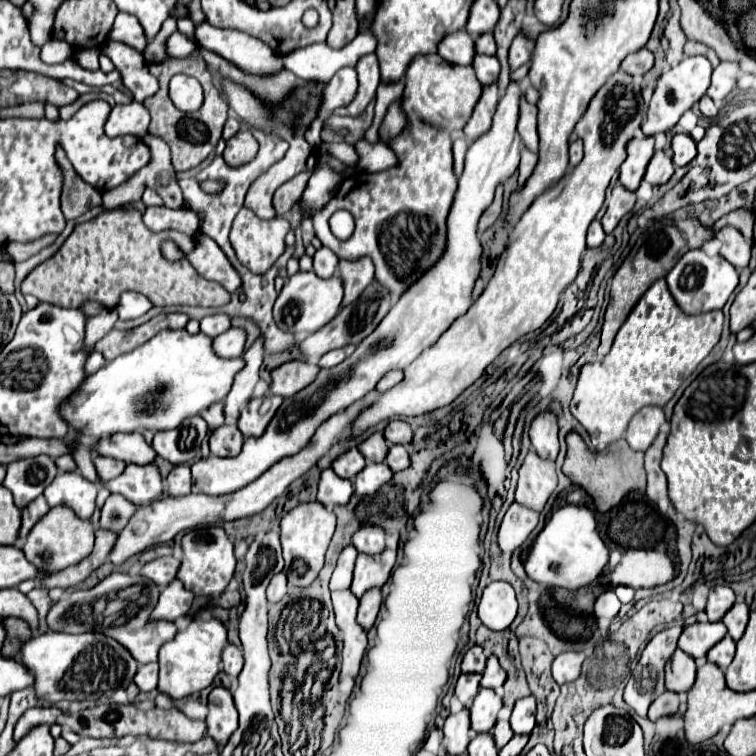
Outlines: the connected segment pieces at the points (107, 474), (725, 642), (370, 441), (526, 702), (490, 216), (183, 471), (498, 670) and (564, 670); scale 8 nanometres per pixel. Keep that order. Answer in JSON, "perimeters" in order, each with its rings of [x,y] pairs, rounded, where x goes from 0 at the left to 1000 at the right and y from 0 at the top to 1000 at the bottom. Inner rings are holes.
{"perimeters":[[[[126,603],[123,606],[123,614],[126,614],[126,619],[128,619],[128,627],[131,627],[131,632],[136,635],[136,638],[144,638],[144,635],[149,635],[152,630],[157,630],[163,622],[165,622],[165,611],[160,611],[160,608],[152,608],[152,606],[142,606],[142,603]]],[[[959,841],[954,849],[948,849],[948,852],[938,860],[935,873],[943,876],[943,878],[948,878],[954,886],[962,886],[962,881],[964,881],[967,873],[970,873],[970,868],[972,868],[972,847],[964,844],[964,841]]],[[[496,571],[483,585],[475,587],[475,598],[483,603],[485,611],[507,611],[515,598],[515,587],[509,585],[504,571]]],[[[697,921],[681,929],[676,944],[676,963],[681,971],[702,971],[708,963],[708,923]]],[[[660,243],[657,246],[657,251],[655,251],[655,262],[652,262],[652,267],[649,267],[649,272],[636,283],[636,288],[634,288],[634,310],[639,310],[657,288],[660,288],[660,283],[663,283],[663,270],[665,270],[665,246]]],[[[237,614],[226,622],[226,627],[218,635],[221,648],[226,656],[245,656],[253,651],[253,624],[247,614]]],[[[647,868],[644,884],[642,884],[639,897],[636,897],[636,907],[639,907],[639,910],[663,913],[665,905],[668,905],[668,899],[671,899],[671,889],[660,881],[660,876],[657,876],[655,868]]],[[[761,860],[742,862],[731,873],[731,897],[734,897],[734,902],[737,905],[747,905],[747,902],[763,899],[771,873],[774,873],[771,862],[761,862]]]]}

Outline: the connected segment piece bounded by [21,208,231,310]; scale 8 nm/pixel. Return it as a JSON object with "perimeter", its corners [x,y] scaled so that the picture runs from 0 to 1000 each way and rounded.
{"perimeter":[[[149,275],[149,278],[136,278],[128,288],[102,296],[94,312],[86,317],[86,323],[78,328],[73,339],[67,339],[62,347],[52,349],[28,376],[30,389],[44,389],[54,399],[73,402],[81,407],[107,407],[110,399],[131,399],[139,407],[152,407],[160,389],[168,384],[192,389],[205,405],[234,405],[234,402],[247,402],[247,405],[269,405],[269,407],[290,407],[306,399],[306,389],[287,373],[271,370],[269,365],[261,362],[255,349],[242,341],[237,347],[224,347],[216,341],[210,323],[213,317],[231,317],[242,333],[258,331],[258,315],[234,304],[218,304],[218,307],[200,307],[189,296],[189,283],[179,275]]]}

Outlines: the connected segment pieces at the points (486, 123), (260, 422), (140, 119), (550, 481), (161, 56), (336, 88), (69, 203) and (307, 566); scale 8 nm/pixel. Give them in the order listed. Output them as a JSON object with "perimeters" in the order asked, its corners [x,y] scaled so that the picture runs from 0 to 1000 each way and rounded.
{"perimeters":[[[[657,111],[639,116],[639,124],[636,124],[636,130],[634,130],[628,146],[626,146],[626,153],[620,156],[618,167],[612,169],[615,180],[618,180],[623,188],[647,175],[647,169],[649,169],[649,164],[652,164],[652,151],[655,151],[657,135],[660,135]]],[[[351,524],[351,526],[337,526],[329,532],[327,540],[319,542],[319,553],[316,553],[316,569],[321,571],[321,577],[327,579],[340,579],[351,571],[351,566],[356,563],[358,553],[364,550],[364,545],[369,542],[374,526],[366,524]]],[[[171,135],[163,140],[149,140],[144,159],[139,164],[142,180],[163,180],[163,177],[176,177],[189,183],[197,169],[197,148],[189,138],[184,135]]],[[[700,598],[692,616],[687,619],[681,664],[700,675],[716,677],[734,646],[737,646],[734,611],[721,611],[710,606],[710,601]]],[[[224,24],[216,32],[216,37],[210,40],[210,45],[197,56],[197,66],[192,66],[192,77],[200,82],[213,82],[221,77],[218,71],[218,53],[234,40],[234,34],[224,34]]],[[[451,90],[433,111],[430,111],[430,127],[425,127],[425,140],[411,161],[409,172],[403,175],[406,188],[419,196],[422,193],[422,175],[427,169],[427,161],[440,151],[443,143],[459,140],[472,122],[472,95],[470,90]]],[[[75,196],[73,209],[83,228],[83,254],[81,254],[83,283],[99,283],[99,288],[104,288],[115,278],[134,272],[134,254],[104,235],[104,230],[94,222],[94,214],[89,212],[81,196]]],[[[422,664],[396,667],[372,685],[372,722],[377,738],[374,757],[380,759],[385,775],[403,778],[419,765],[422,754],[427,751],[430,730],[435,725],[440,704],[443,704],[443,680],[430,669],[425,669]]]]}

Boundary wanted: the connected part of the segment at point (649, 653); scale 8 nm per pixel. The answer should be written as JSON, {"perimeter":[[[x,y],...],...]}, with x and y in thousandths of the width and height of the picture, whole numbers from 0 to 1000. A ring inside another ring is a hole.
{"perimeter":[[[888,828],[861,844],[853,854],[843,881],[835,889],[835,897],[827,907],[824,926],[845,944],[853,947],[858,931],[880,915],[877,905],[877,881],[896,860],[896,847],[901,841],[901,828]]]}

